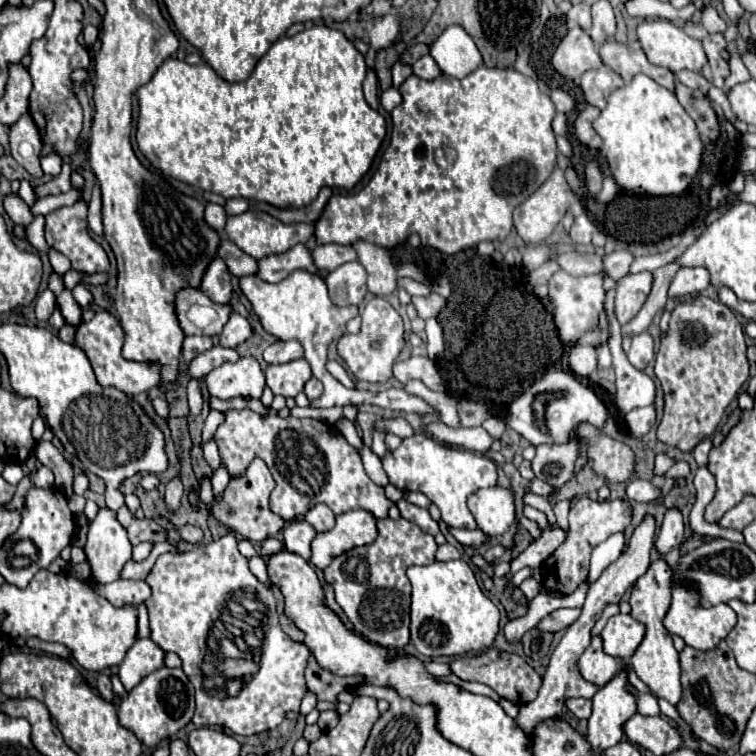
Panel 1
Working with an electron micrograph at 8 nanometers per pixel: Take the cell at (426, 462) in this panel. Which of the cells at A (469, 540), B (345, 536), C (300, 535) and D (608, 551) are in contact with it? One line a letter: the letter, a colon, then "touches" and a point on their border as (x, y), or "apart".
A: touches (463, 528)
B: apart
C: apart
D: apart

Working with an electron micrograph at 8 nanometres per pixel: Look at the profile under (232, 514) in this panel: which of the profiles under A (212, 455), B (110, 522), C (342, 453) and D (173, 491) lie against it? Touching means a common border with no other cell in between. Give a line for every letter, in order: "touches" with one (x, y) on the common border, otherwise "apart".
A: apart
B: apart
C: touches (272, 489)
D: apart

